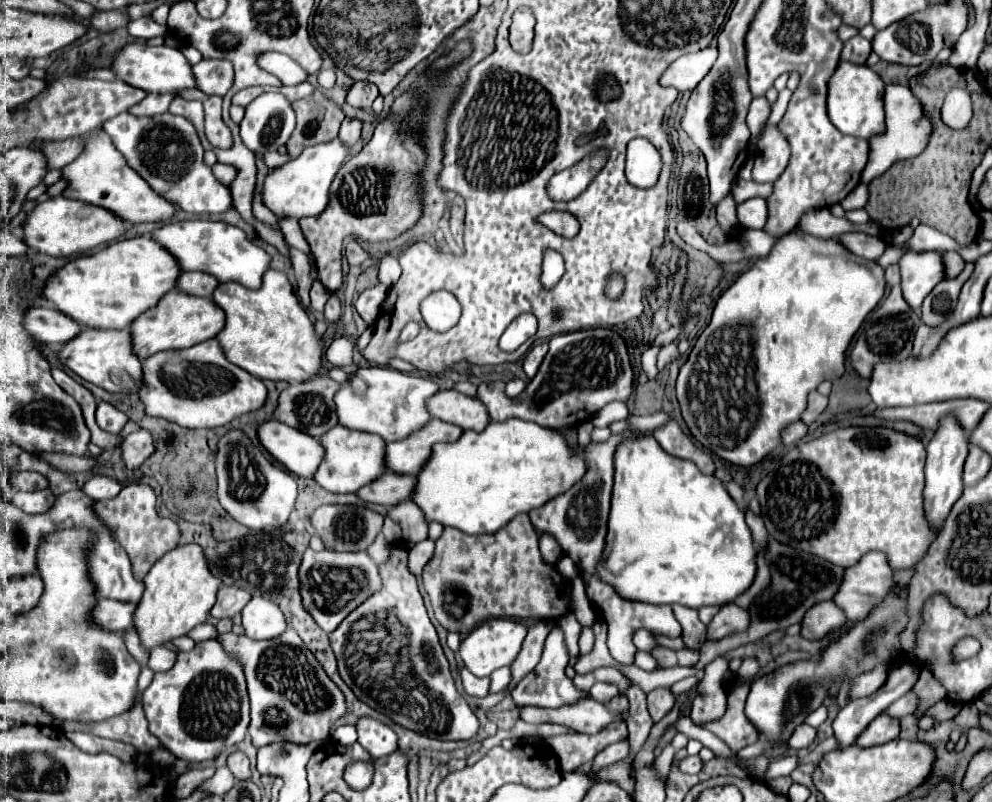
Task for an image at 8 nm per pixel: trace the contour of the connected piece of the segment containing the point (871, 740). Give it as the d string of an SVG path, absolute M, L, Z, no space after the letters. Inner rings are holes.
M878 715L856 739L856 745L860 747L874 747L888 743L896 739L900 733L900 719L890 715Z

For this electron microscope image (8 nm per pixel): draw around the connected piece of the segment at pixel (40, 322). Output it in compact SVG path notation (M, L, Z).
M30 307L22 313L24 329L40 343L66 343L82 331L82 325L74 325L70 317L54 307Z

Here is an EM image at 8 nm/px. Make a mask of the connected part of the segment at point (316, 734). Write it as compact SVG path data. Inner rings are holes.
M286 629L280 637L270 641L254 641L246 635L234 633L224 633L218 639L228 655L246 671L252 717L248 731L256 747L274 741L312 743L328 739L334 721L346 713L344 695L324 673L322 665L312 657L306 645L302 645L302 639L294 629Z

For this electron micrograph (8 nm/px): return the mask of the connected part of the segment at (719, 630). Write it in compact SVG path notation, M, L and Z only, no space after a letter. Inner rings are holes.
M724 605L714 615L714 619L706 625L708 639L722 639L732 631L744 631L750 625L750 615L746 609L736 605Z

